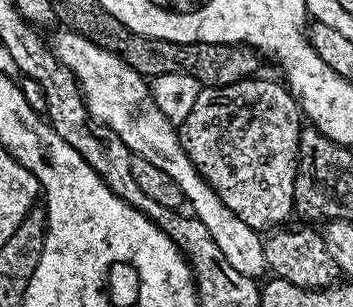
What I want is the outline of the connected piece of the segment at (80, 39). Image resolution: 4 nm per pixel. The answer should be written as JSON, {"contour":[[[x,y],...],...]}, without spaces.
{"contour":[[[62,27],[59,30],[52,40],[54,54],[77,79],[91,115],[116,131],[133,156],[148,159],[149,163],[166,171],[179,184],[185,204],[192,210],[193,216],[198,217],[204,227],[208,227],[212,239],[216,239],[221,253],[228,259],[228,263],[232,263],[232,267],[236,267],[236,271],[255,279],[261,278],[261,273],[265,274],[267,268],[264,241],[259,230],[248,227],[244,219],[228,211],[220,195],[216,195],[214,188],[199,175],[197,167],[184,151],[179,130],[166,118],[164,111],[156,107],[156,99],[150,94],[147,78],[124,63],[122,57],[92,43],[74,29]]]}

